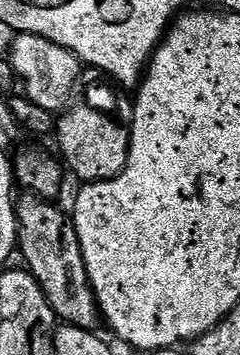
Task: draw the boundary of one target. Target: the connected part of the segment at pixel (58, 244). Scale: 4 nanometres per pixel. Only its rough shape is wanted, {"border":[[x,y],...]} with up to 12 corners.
{"border":[[31,194],[18,252],[57,321],[102,324],[76,227]]}

